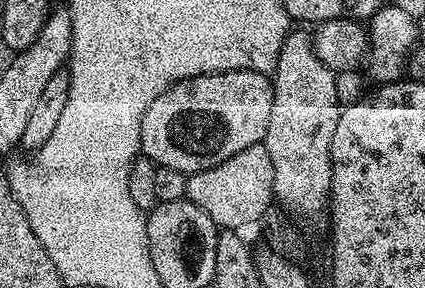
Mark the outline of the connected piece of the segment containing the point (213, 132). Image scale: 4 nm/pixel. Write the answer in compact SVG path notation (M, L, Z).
M232 70L181 80L148 106L148 114L144 114L144 122L140 126L141 155L154 161L159 168L171 168L187 174L220 166L220 162L228 162L232 154L240 154L240 150L248 150L248 146L265 141L268 118L272 115L273 93L271 77L265 72Z

